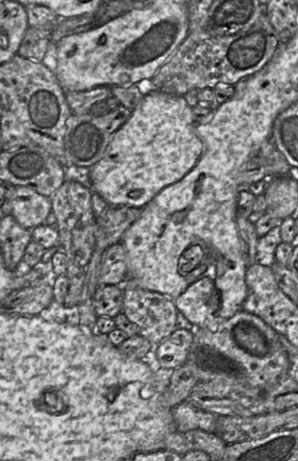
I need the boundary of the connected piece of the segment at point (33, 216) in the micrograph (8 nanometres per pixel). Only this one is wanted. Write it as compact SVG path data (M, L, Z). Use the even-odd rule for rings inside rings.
M16 187L12 199L6 201L6 208L21 227L32 230L43 225L51 213L51 202L27 187Z

